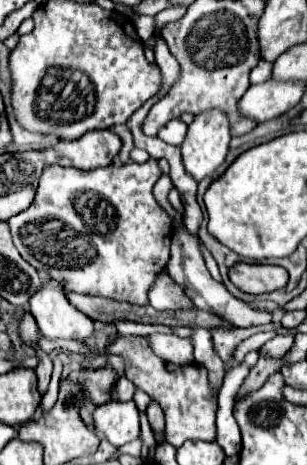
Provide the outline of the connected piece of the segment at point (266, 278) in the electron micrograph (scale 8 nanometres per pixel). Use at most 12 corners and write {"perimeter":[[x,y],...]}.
{"perimeter":[[237,263],[229,279],[245,293],[283,289],[287,271],[277,265]]}

